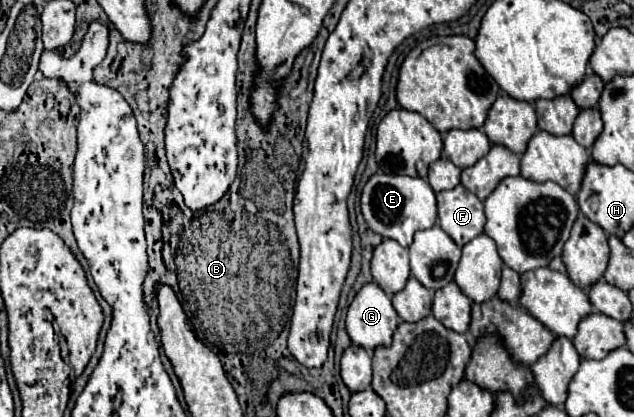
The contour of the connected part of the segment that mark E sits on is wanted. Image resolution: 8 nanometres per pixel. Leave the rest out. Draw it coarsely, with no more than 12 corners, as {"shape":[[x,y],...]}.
{"shape":[[376,173],[364,185],[366,225],[402,247],[436,223],[420,177]]}

